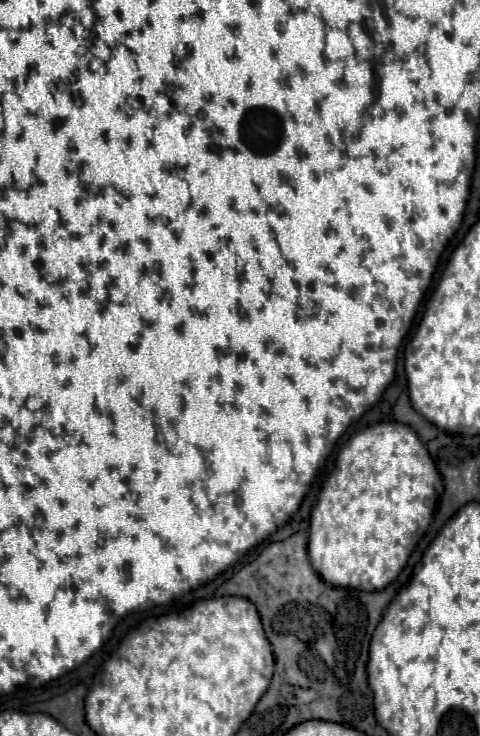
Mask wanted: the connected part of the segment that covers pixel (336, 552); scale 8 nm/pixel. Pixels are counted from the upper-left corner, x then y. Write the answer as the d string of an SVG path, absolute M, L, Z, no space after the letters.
M384 421L357 431L340 450L334 472L324 482L309 522L310 562L324 582L352 590L384 590L398 578L418 540L426 534L436 498L442 494L442 476L438 474L426 446L410 426Z

